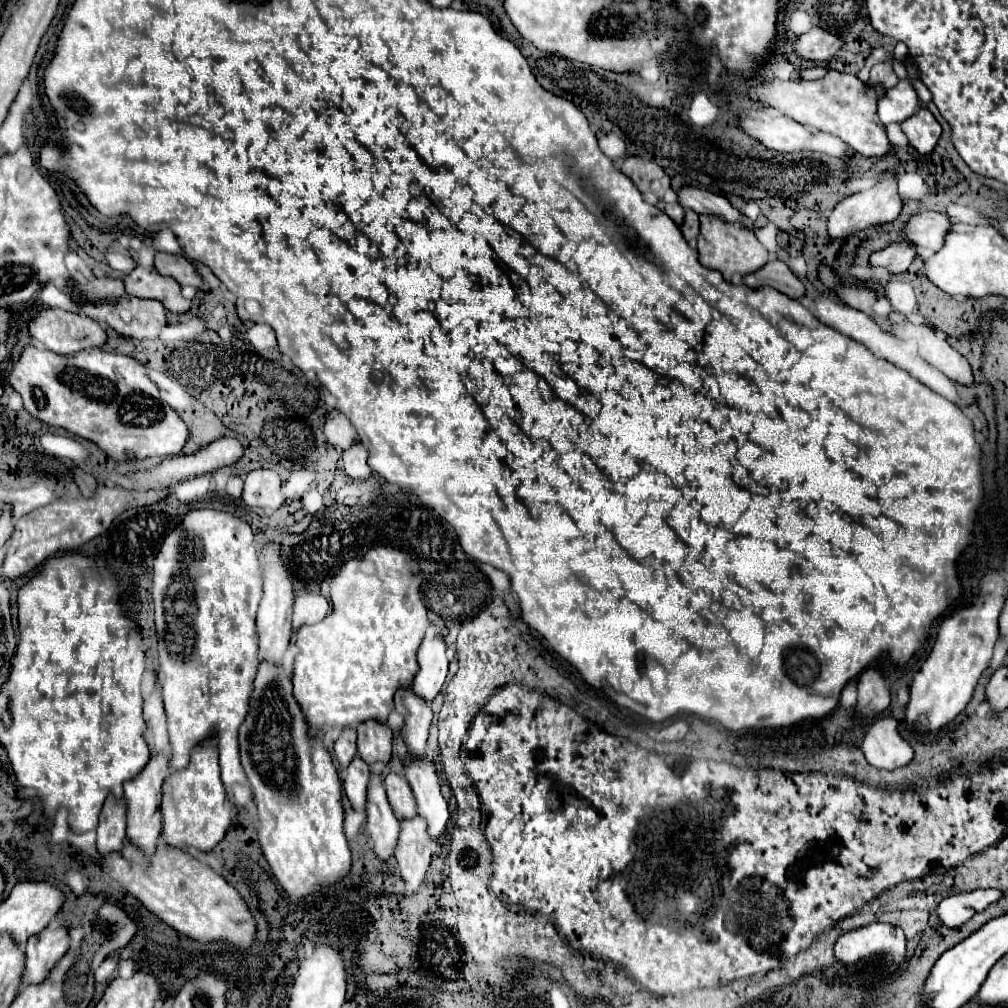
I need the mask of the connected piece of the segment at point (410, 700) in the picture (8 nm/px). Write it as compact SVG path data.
M400 687L394 695L394 705L396 711L406 719L400 737L408 749L408 757L424 757L428 727L432 721L430 703L418 697L412 687Z

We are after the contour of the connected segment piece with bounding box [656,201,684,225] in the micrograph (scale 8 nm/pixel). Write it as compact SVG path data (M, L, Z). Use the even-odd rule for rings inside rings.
M658 201L656 207L660 211L664 211L676 225L680 225L680 221L684 219L684 209L678 205L678 203L666 203L666 201Z

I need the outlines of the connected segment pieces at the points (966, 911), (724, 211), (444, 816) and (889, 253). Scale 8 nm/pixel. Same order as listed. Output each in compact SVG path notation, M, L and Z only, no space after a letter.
M974 889L968 893L954 893L940 901L936 913L940 915L942 925L946 927L960 927L962 923L970 921L974 913L984 911L990 903L998 901L1002 891L998 889Z
M682 187L678 191L678 203L684 209L692 209L696 213L712 213L712 215L720 215L728 221L740 221L740 215L732 207L732 203L726 197L714 195L710 191L702 191L696 187Z
M428 757L404 759L402 763L404 763L404 775L418 803L418 813L424 815L424 819L428 821L428 833L432 841L436 841L444 833L450 813L448 813L448 803L440 793L440 781L434 763Z
M898 241L898 243L890 243L882 251L872 253L870 255L870 267L882 267L890 275L898 275L910 267L914 257L916 257L916 253L912 253L912 249L908 249L908 245Z

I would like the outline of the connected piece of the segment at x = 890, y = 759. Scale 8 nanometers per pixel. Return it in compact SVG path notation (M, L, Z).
M894 717L874 719L862 739L862 751L870 765L878 769L896 769L912 761L912 747L900 737Z

